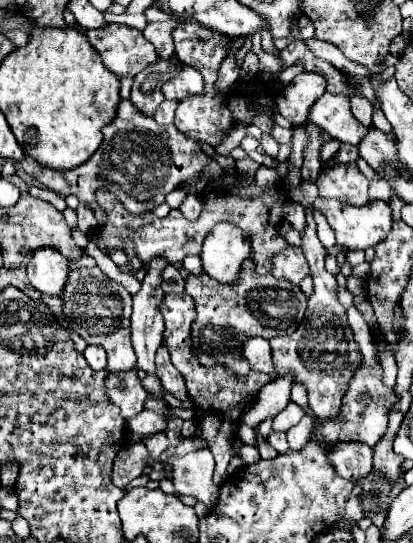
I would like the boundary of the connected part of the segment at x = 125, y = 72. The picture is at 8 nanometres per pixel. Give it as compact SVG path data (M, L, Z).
M126 25L104 27L104 31L86 31L86 37L96 47L102 57L102 63L118 79L136 77L136 73L158 61L156 49L144 35Z

